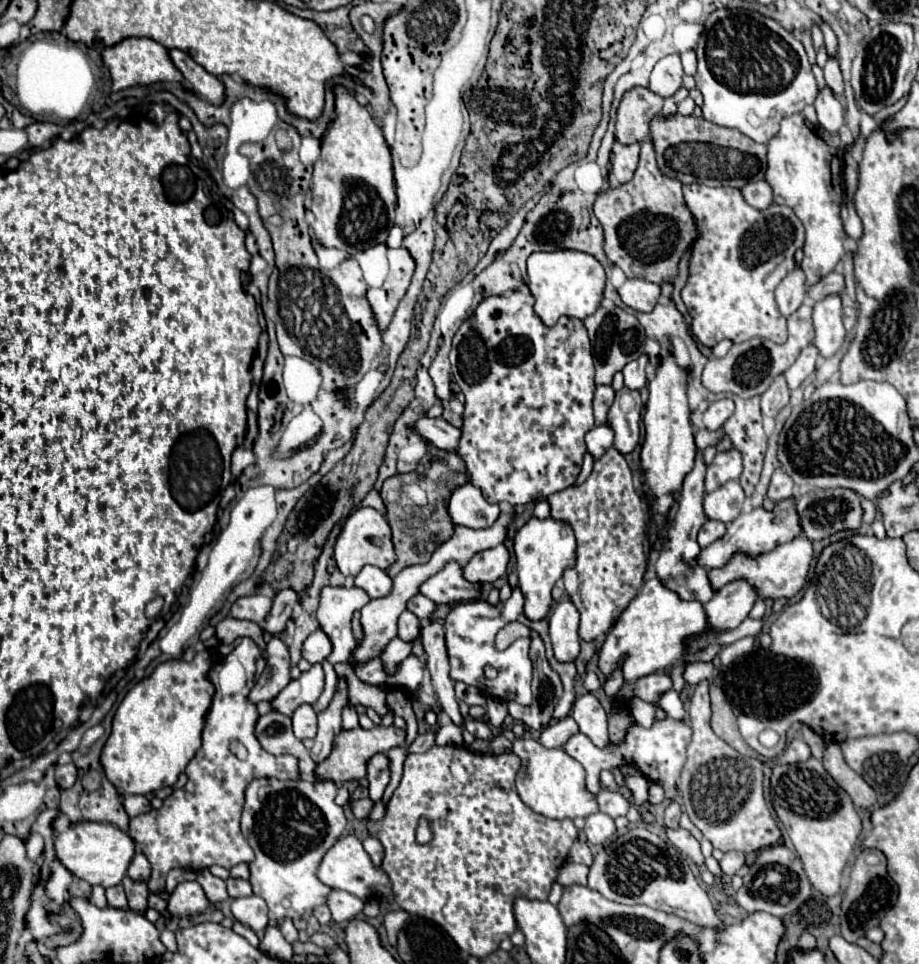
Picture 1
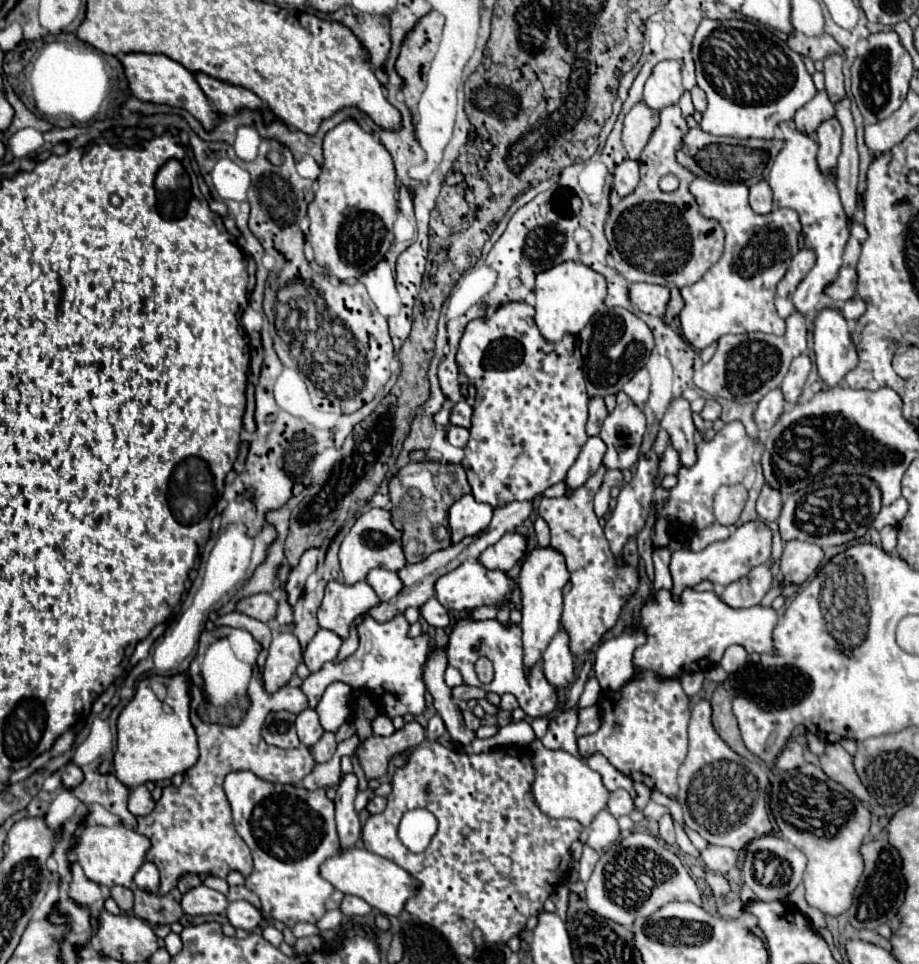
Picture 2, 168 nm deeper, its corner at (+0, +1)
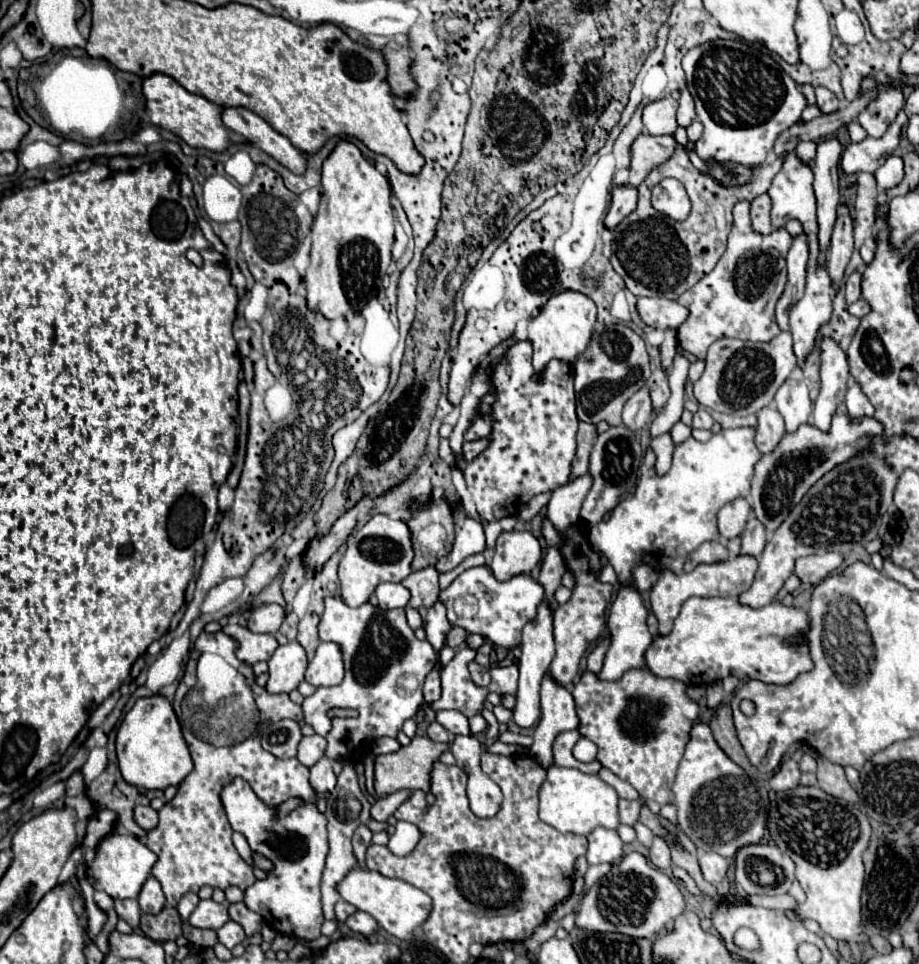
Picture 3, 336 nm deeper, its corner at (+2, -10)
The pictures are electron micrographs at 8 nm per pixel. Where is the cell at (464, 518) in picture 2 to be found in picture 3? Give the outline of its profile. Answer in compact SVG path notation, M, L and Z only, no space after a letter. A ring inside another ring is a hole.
M466 515L464 521L462 521L462 525L460 525L460 529L458 529L458 533L456 533L452 551L436 563L436 569L438 569L440 573L450 571L450 569L454 569L456 565L460 565L468 555L480 553L480 551L484 551L484 549L486 549L484 525L482 525L478 519Z

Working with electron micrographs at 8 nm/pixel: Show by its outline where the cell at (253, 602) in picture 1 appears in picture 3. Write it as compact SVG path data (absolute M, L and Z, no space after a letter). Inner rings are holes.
M276 603L270 605L260 605L252 609L248 617L248 629L254 633L274 633L280 629L284 621L284 609Z

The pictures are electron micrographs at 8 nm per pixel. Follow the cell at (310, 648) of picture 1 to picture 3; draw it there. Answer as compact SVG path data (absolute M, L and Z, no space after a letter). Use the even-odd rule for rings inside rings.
M320 643L314 659L308 663L306 681L314 687L338 685L344 677L344 657L338 643Z

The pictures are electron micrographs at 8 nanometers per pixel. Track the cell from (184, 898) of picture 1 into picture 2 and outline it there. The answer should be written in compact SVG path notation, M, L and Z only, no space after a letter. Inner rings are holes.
M200 884L198 888L190 890L182 898L182 910L190 916L198 914L222 914L228 906L228 900L224 894Z

